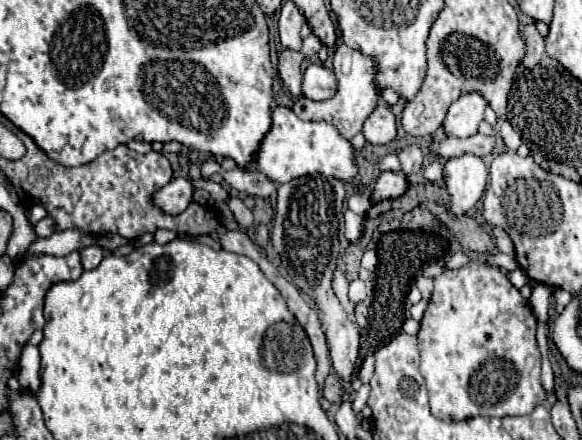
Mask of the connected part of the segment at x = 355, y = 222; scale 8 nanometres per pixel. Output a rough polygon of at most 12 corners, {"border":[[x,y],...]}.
{"border":[[347,210],[343,216],[345,238],[359,242],[363,234],[363,216]]}

